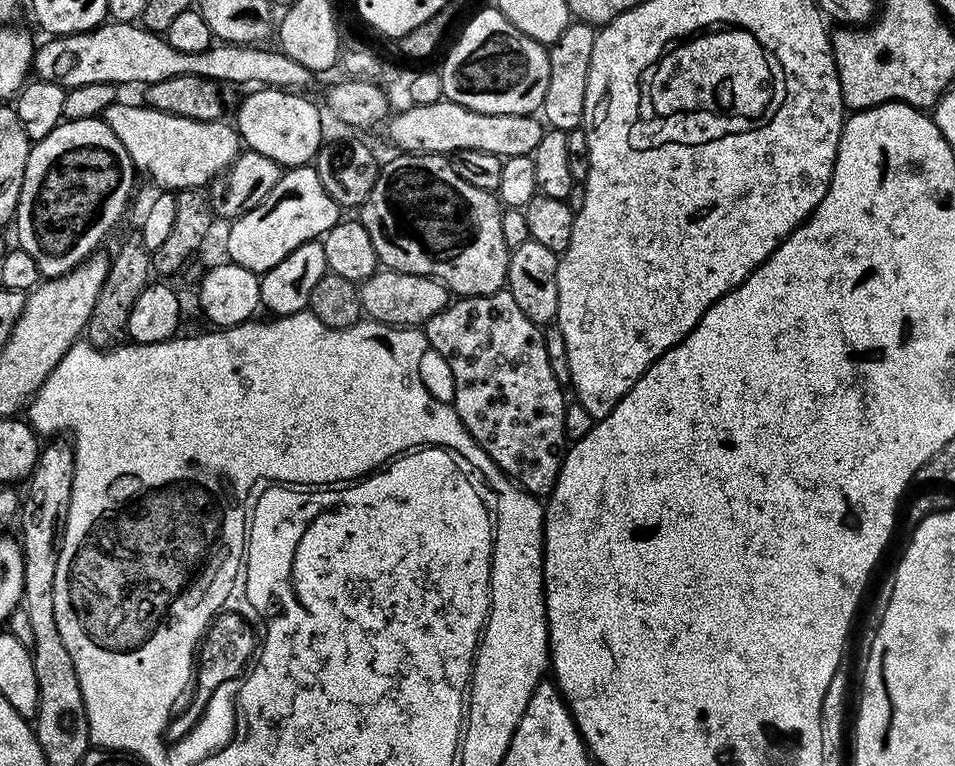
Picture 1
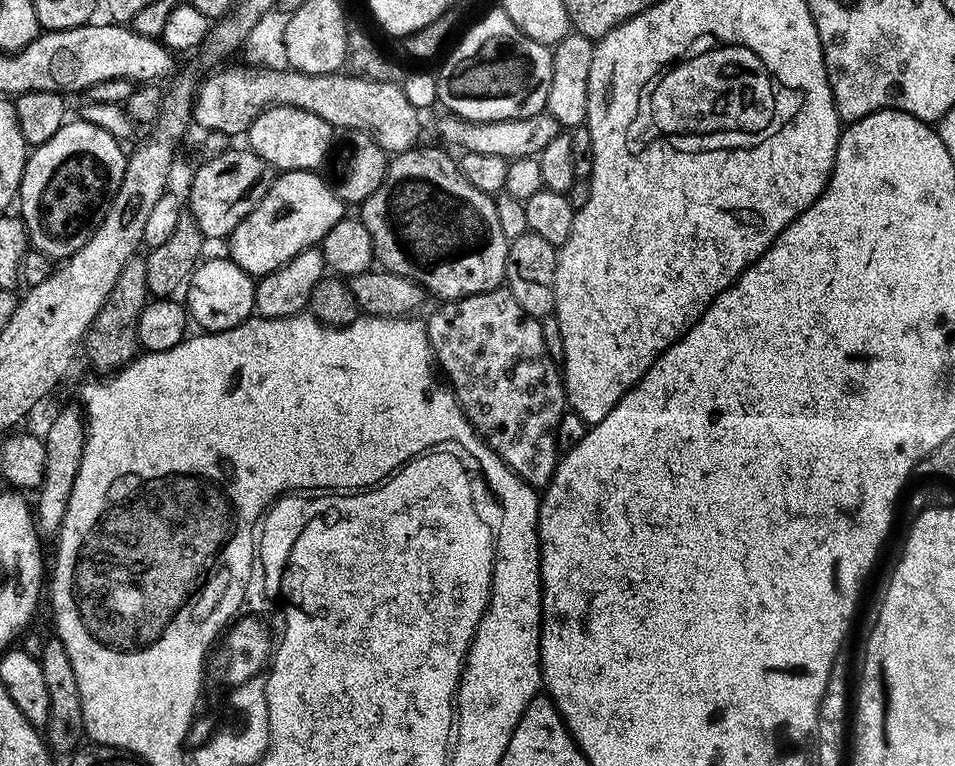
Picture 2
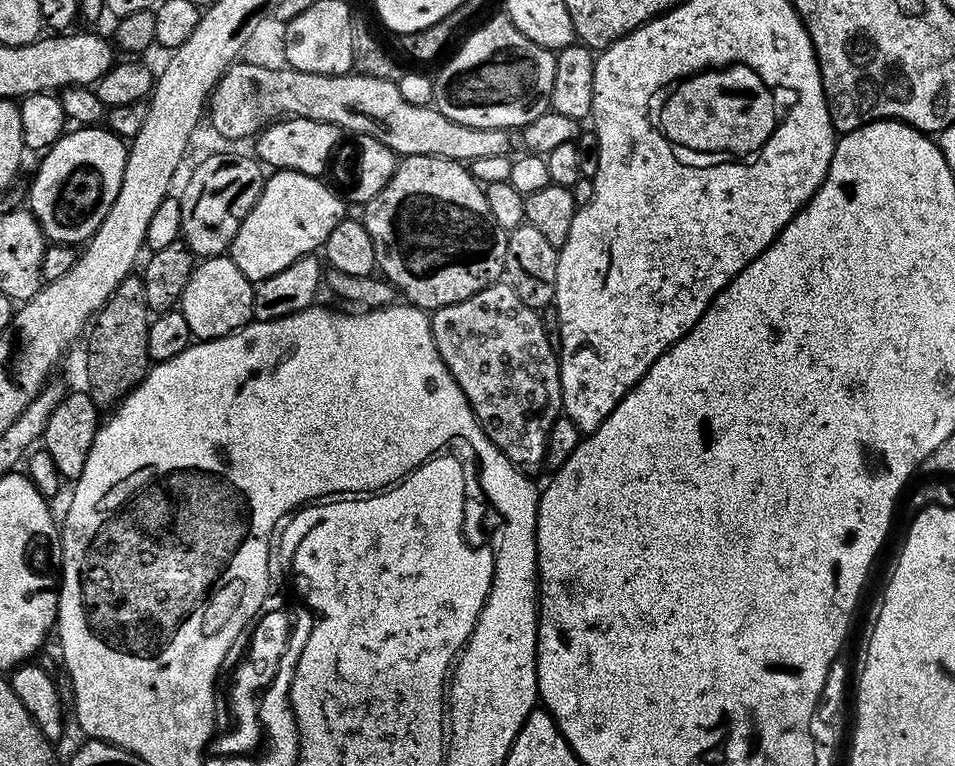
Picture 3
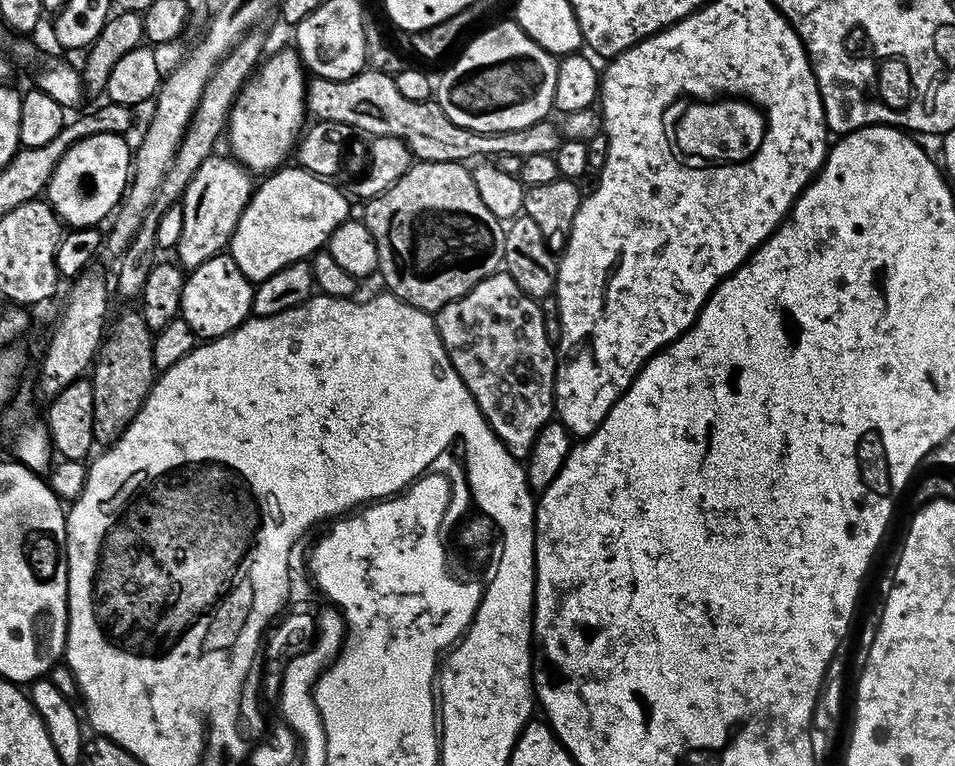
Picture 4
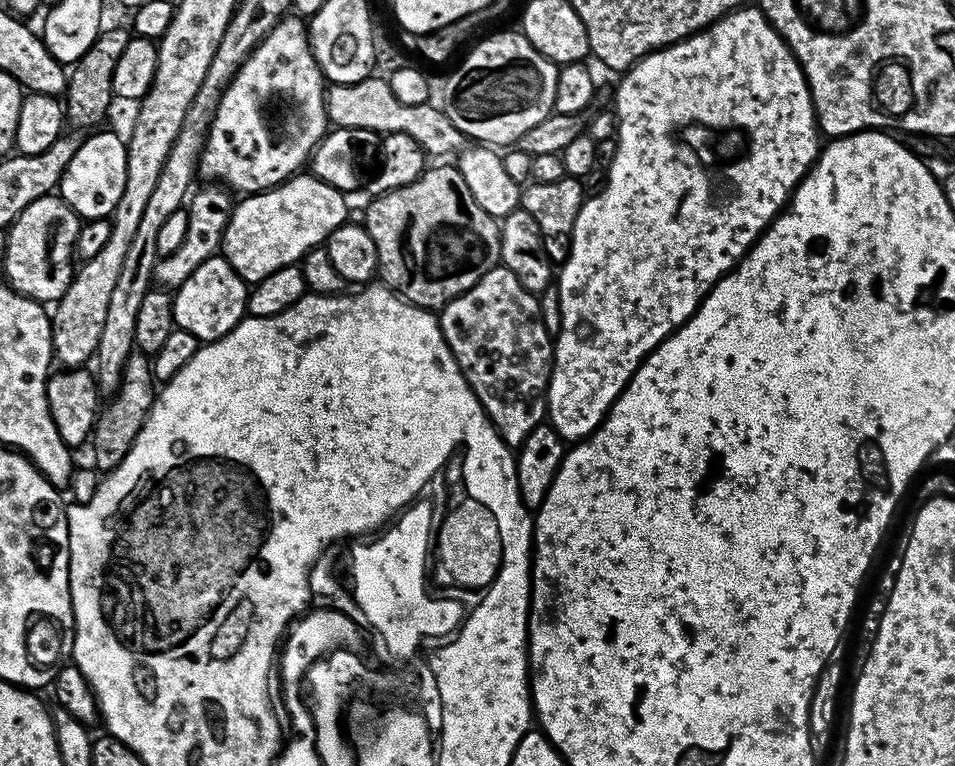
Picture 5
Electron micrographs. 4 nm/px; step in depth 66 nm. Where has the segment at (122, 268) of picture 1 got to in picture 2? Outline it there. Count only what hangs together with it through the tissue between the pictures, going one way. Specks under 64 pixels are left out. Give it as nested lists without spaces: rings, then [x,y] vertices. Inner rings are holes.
[[[134,258],[126,262],[122,274],[118,274],[118,282],[114,282],[114,290],[102,302],[102,310],[90,322],[88,335],[84,338],[83,351],[88,351],[88,360],[97,368],[97,373],[111,374],[126,367],[138,355],[138,318],[145,304],[150,299],[146,286],[146,266],[143,259]]]

